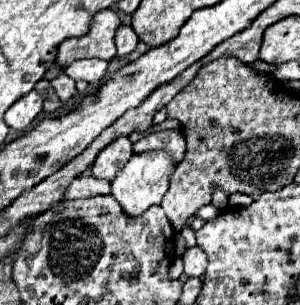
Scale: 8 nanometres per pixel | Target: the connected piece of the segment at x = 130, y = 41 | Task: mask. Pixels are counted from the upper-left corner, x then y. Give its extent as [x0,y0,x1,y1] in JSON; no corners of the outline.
[115,24,139,56]

